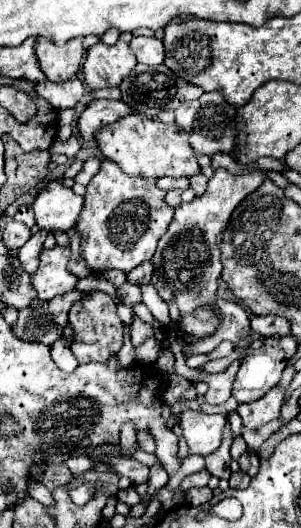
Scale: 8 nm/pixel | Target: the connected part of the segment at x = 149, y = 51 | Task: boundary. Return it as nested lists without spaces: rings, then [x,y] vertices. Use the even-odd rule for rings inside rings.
[[[134,37],[130,47],[132,47],[138,63],[162,65],[162,61],[164,61],[164,45],[156,37]]]

